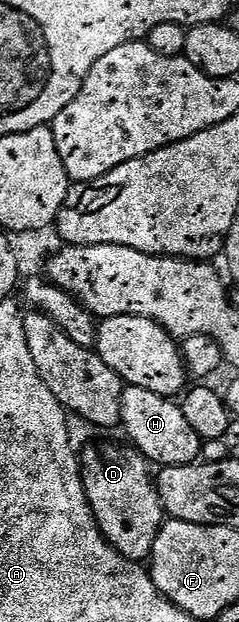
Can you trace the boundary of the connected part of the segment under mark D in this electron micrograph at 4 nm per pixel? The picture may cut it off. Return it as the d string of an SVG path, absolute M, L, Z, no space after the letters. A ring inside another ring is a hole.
M108 443L105 447L88 447L79 452L80 476L86 489L86 501L90 501L90 509L96 518L98 529L106 537L106 541L122 557L135 563L151 560L154 541L166 522L163 503L159 497L157 480L154 478L153 464L141 451L131 445L119 447L116 443Z

